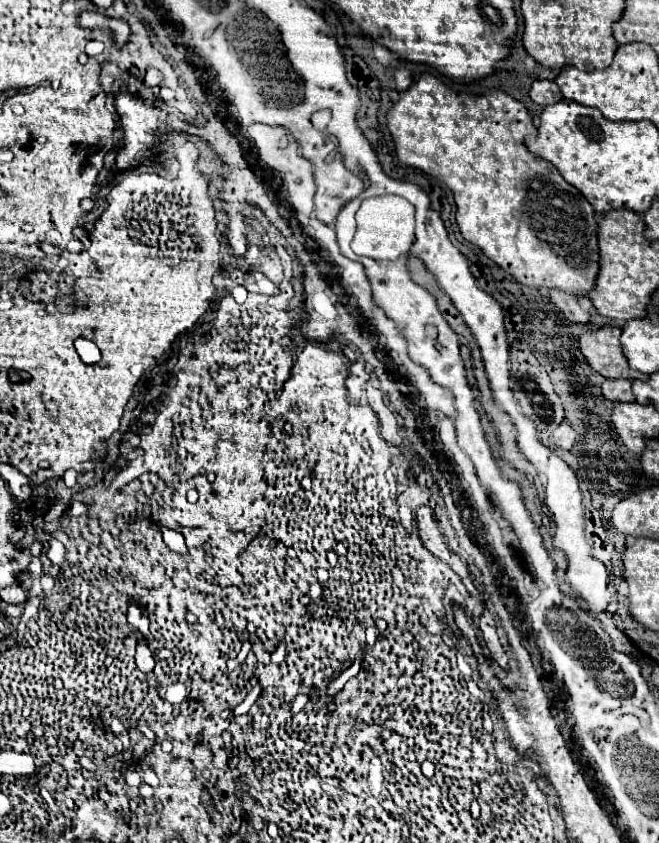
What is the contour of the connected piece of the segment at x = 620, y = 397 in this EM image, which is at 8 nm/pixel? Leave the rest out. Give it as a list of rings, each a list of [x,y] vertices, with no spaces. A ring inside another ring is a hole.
[[[604,379],[602,383],[602,395],[610,401],[632,401],[632,389],[630,389],[630,381],[626,379]]]

